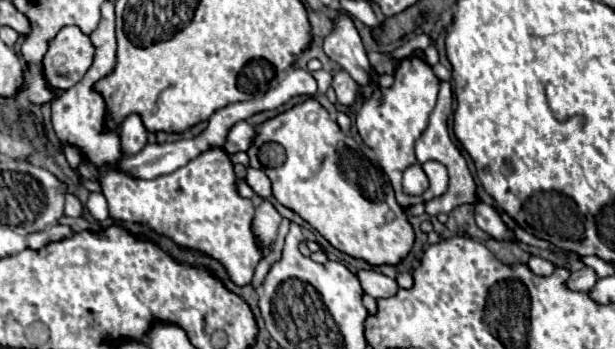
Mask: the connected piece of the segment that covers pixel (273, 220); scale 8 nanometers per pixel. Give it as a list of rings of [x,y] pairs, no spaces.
[[[263,201],[257,209],[255,209],[255,219],[253,219],[253,229],[257,233],[257,239],[263,247],[269,247],[275,237],[277,237],[277,227],[281,223],[281,215],[277,213],[277,209],[271,205],[271,201]]]

